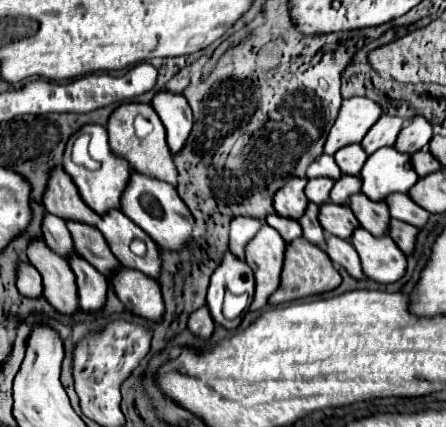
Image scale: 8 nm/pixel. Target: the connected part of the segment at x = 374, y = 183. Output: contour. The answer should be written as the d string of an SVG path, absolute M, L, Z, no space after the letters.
M394 147L378 149L374 155L370 155L368 161L364 163L364 169L360 175L364 181L362 191L374 201L384 201L390 193L408 193L414 187L414 183L418 181L418 175L414 173L414 167L410 165L410 155L398 153Z

